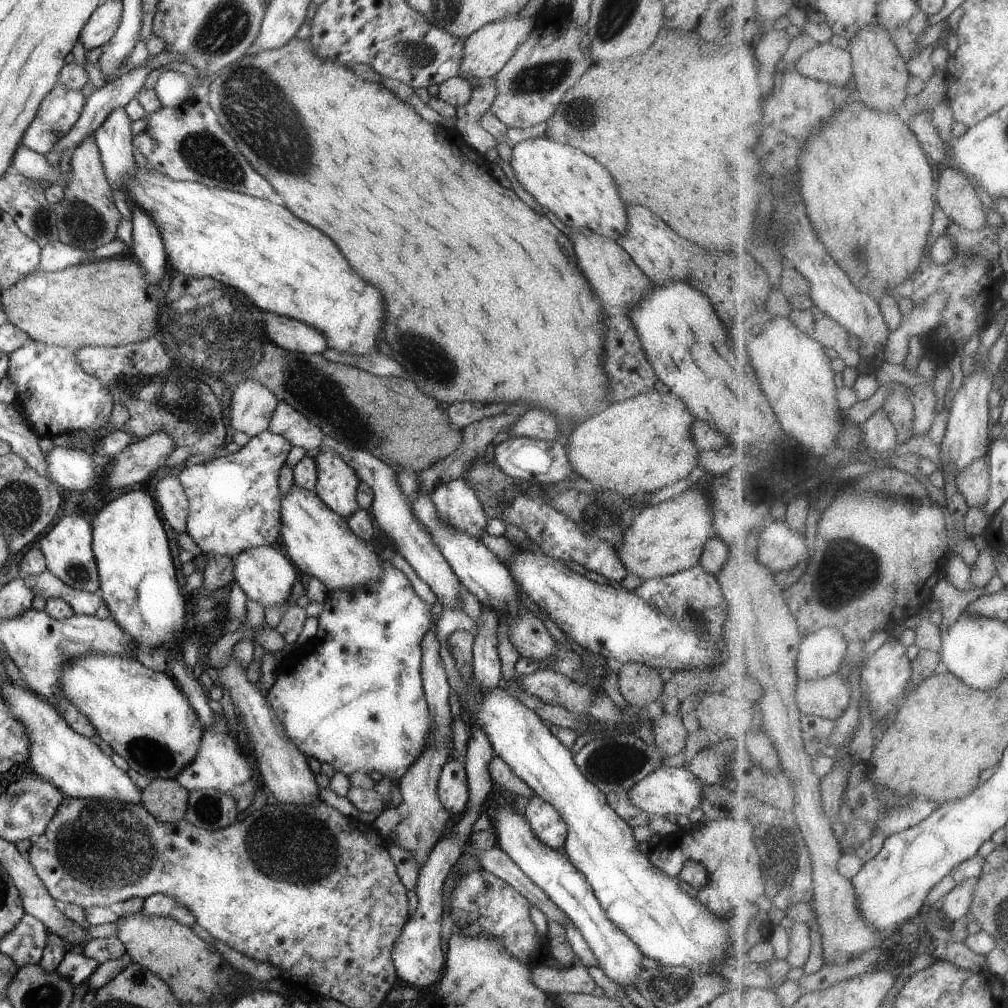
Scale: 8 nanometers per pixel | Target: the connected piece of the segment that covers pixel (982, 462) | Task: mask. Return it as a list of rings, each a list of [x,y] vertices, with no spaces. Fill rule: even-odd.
[[[989,458],[976,460],[958,478],[958,490],[971,507],[986,508],[992,488],[991,464]]]

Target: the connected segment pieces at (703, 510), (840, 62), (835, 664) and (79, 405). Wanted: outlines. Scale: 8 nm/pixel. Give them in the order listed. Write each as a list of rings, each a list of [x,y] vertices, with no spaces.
[[[698,487],[676,491],[673,497],[654,506],[644,507],[633,518],[632,524],[623,532],[619,545],[615,548],[620,562],[626,566],[629,574],[636,574],[643,581],[656,577],[673,575],[678,571],[692,568],[699,563],[704,543],[716,537],[713,527],[711,499]]]
[[[832,42],[806,51],[795,65],[806,76],[832,84],[848,86],[850,78],[855,76],[853,53]]]
[[[836,627],[819,629],[805,637],[798,662],[800,678],[807,681],[836,675],[846,662],[848,643],[845,632]]]
[[[30,340],[9,354],[8,370],[18,392],[13,404],[21,406],[22,416],[42,438],[53,439],[74,430],[88,432],[110,428],[112,395],[100,380],[80,368],[71,350]]]

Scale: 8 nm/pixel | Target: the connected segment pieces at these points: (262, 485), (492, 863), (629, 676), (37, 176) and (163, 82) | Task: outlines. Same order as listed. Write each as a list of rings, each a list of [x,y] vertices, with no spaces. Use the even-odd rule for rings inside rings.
[[[266,430],[260,434],[257,434],[255,437],[252,437],[237,452],[234,452],[233,454],[229,453],[227,456],[218,457],[217,459],[213,458],[200,464],[193,464],[184,468],[184,470],[178,474],[177,479],[180,481],[180,484],[182,484],[182,488],[184,488],[185,495],[188,497],[189,502],[185,532],[194,542],[196,542],[198,546],[200,546],[200,550],[202,550],[204,555],[211,553],[212,555],[234,558],[236,555],[239,555],[246,549],[259,546],[268,546],[270,544],[274,544],[274,542],[278,540],[281,529],[281,496],[280,492],[278,491],[278,475],[280,468],[282,468],[282,466],[284,466],[286,463],[286,458],[291,448],[292,445],[288,442],[288,440],[286,440],[286,438]]]
[[[468,840],[463,851],[463,854],[465,853],[470,853],[479,858],[484,870],[514,887],[524,898],[528,899],[532,906],[536,906],[540,912],[546,914],[548,921],[565,927],[574,926],[566,913],[560,910],[552,902],[552,899],[537,884],[534,884],[498,845],[487,851],[479,851],[472,847]]]
[[[626,663],[617,666],[617,685],[628,705],[641,709],[663,695],[659,670],[648,665]]]
[[[24,146],[17,148],[12,165],[22,176],[33,181],[46,180],[50,184],[58,183],[63,187],[70,182],[70,169],[65,172],[59,164],[50,164],[45,155]]]
[[[171,69],[159,76],[153,89],[162,107],[176,108],[193,98],[192,88],[195,90],[196,84],[198,85],[197,81],[184,73]]]

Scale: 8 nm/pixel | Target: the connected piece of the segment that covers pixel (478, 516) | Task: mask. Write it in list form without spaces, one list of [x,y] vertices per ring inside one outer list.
[[[464,478],[441,483],[431,492],[430,498],[441,521],[459,531],[467,532],[471,537],[481,538],[486,528],[488,513]]]

